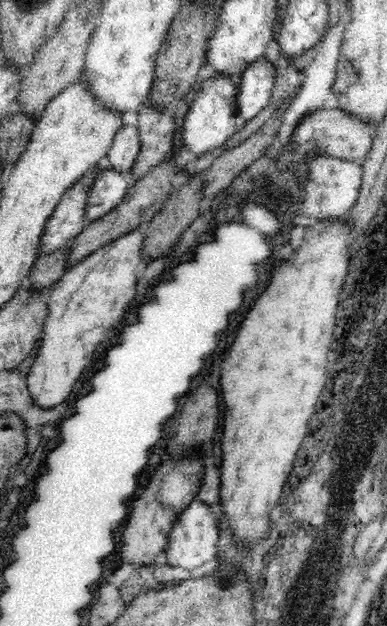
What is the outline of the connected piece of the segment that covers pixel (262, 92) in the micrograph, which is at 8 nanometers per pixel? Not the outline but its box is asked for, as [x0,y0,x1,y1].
[236,57,275,128]

